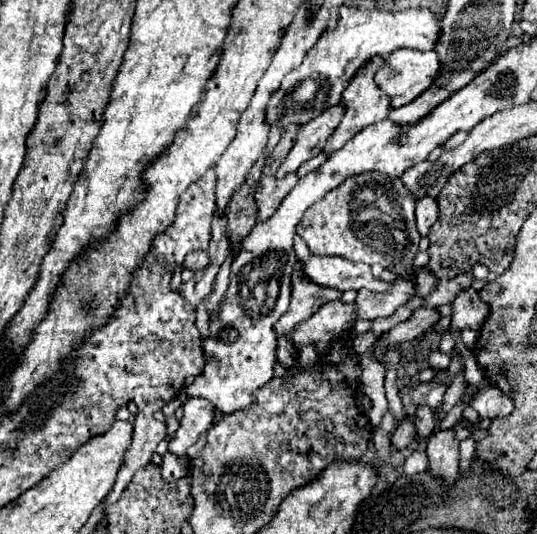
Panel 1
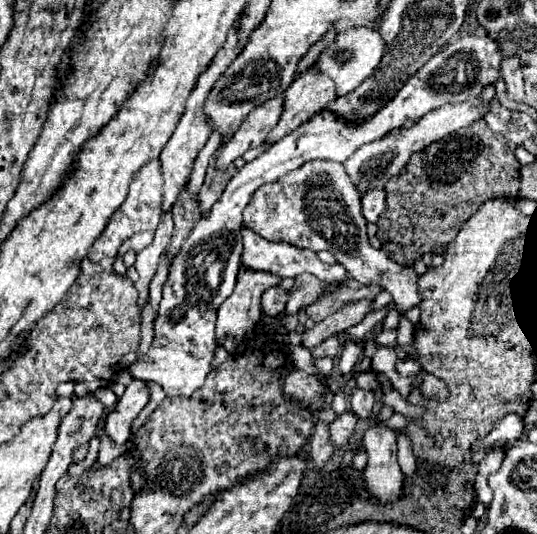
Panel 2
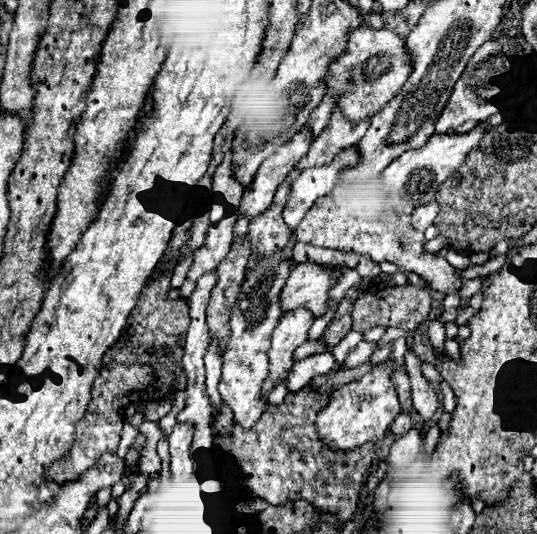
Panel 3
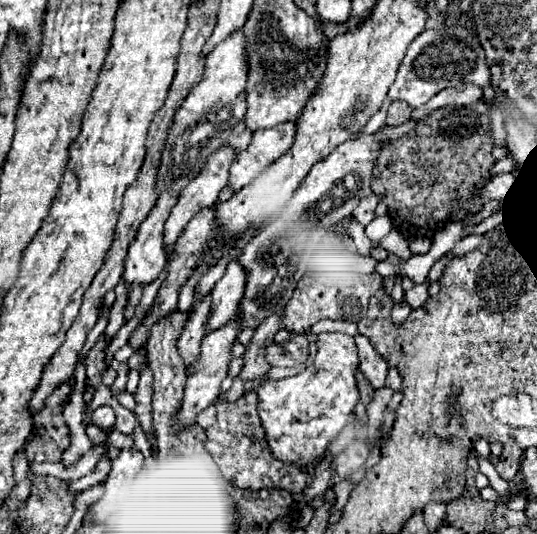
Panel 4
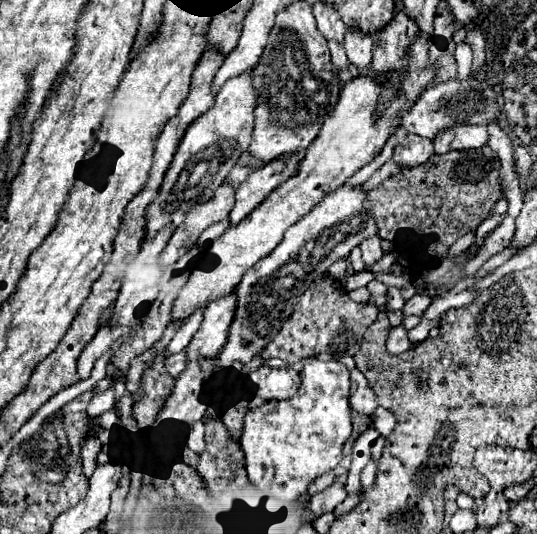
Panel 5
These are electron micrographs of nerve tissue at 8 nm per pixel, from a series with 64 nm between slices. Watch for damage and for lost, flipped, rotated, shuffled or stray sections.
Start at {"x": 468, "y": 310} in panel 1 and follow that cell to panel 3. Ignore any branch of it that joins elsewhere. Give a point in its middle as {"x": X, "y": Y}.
{"x": 353, "y": 218}

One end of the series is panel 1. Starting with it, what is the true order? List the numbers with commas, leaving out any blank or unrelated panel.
1, 2, 3, 4, 5

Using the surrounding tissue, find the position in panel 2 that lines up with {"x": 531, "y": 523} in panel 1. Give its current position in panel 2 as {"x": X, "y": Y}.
{"x": 471, "y": 512}

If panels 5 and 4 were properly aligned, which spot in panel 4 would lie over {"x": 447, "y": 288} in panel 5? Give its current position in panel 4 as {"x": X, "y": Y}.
{"x": 445, "y": 245}

